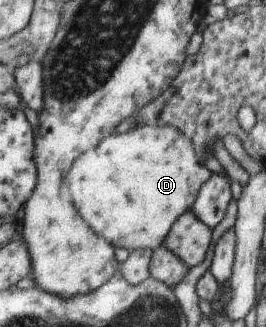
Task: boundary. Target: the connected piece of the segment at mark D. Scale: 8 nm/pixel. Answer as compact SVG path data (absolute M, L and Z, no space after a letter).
M139 126L125 134L105 138L95 150L83 154L83 158L75 162L75 170L71 170L71 194L75 206L83 210L83 218L87 218L108 243L128 251L147 248L154 251L163 245L178 218L192 210L202 185L209 178L211 173L197 154L193 140L183 136L175 126Z

